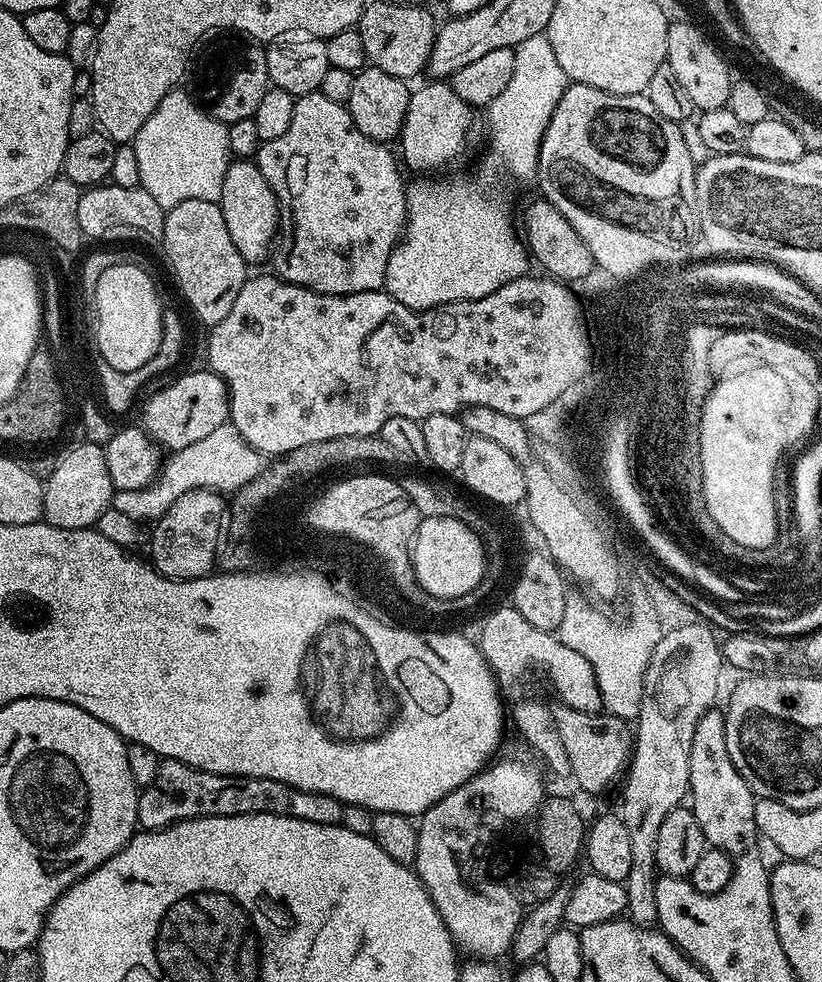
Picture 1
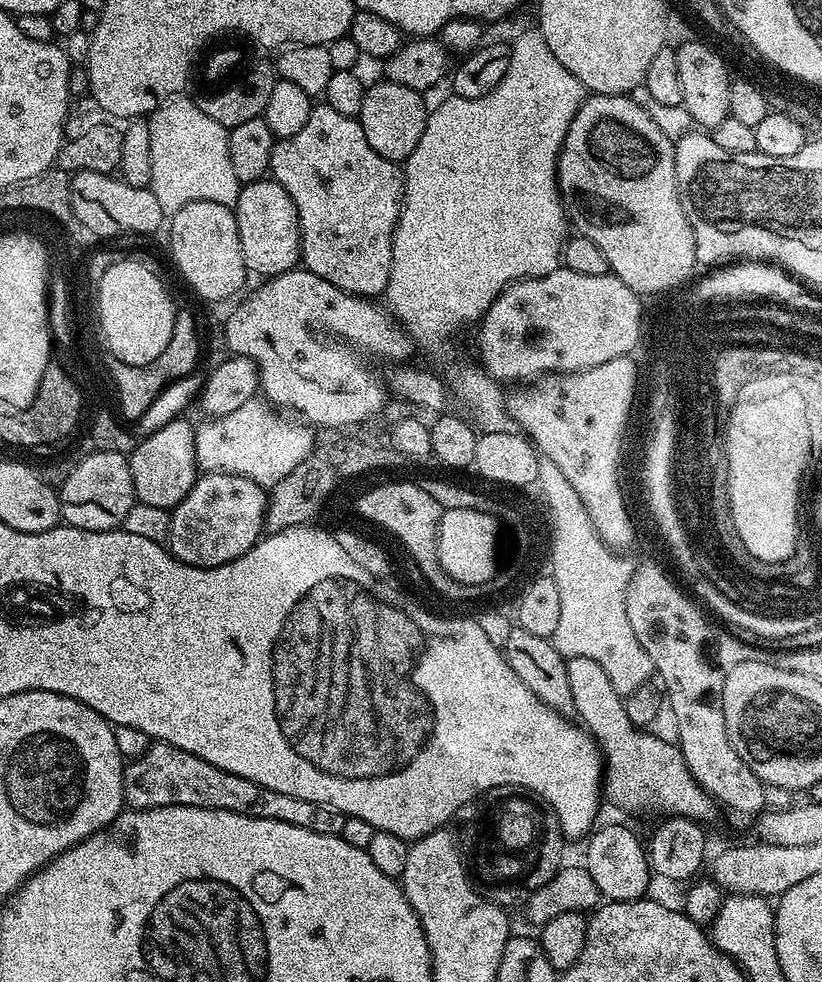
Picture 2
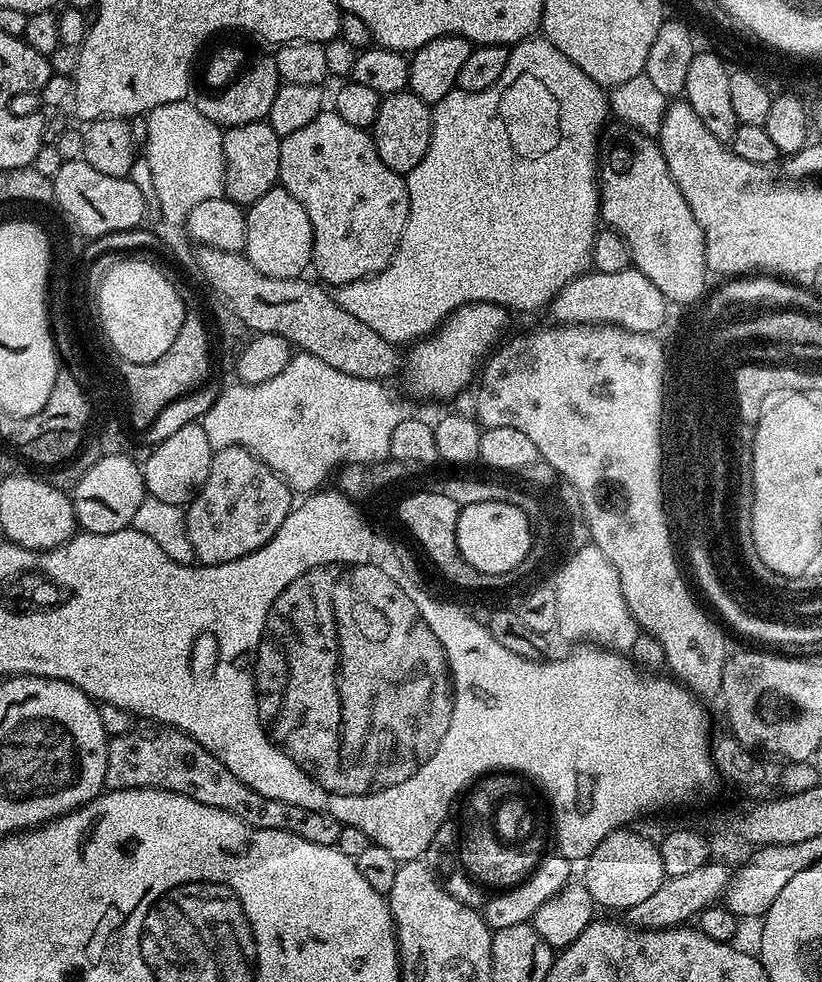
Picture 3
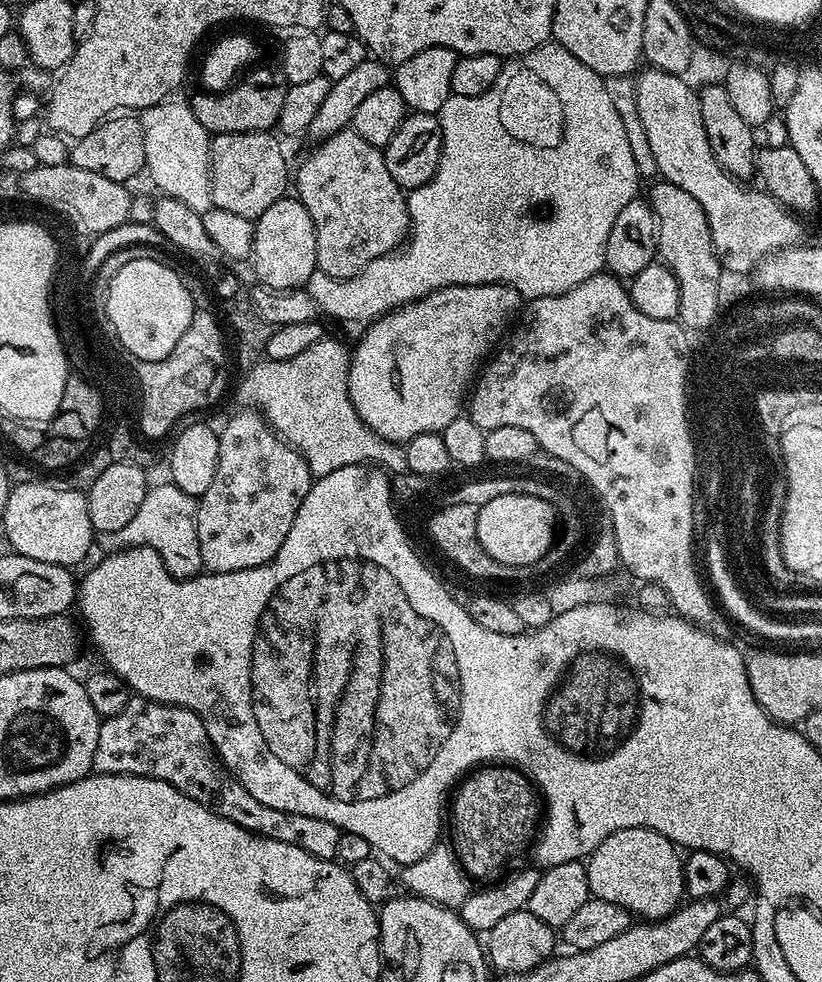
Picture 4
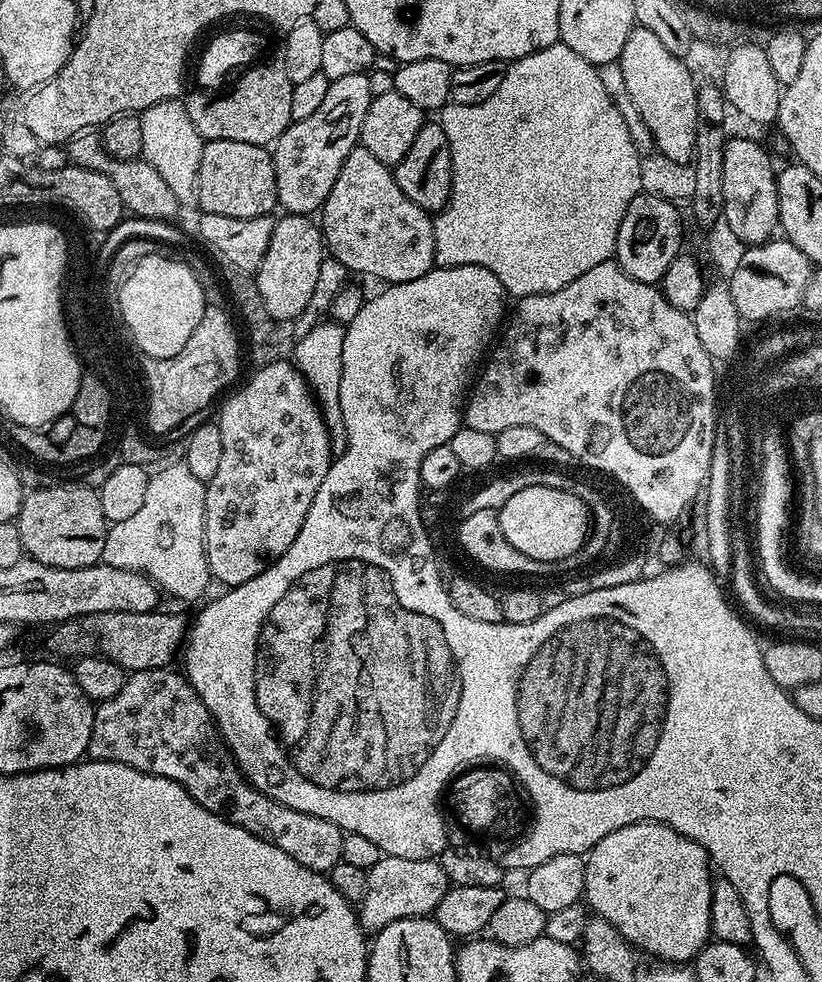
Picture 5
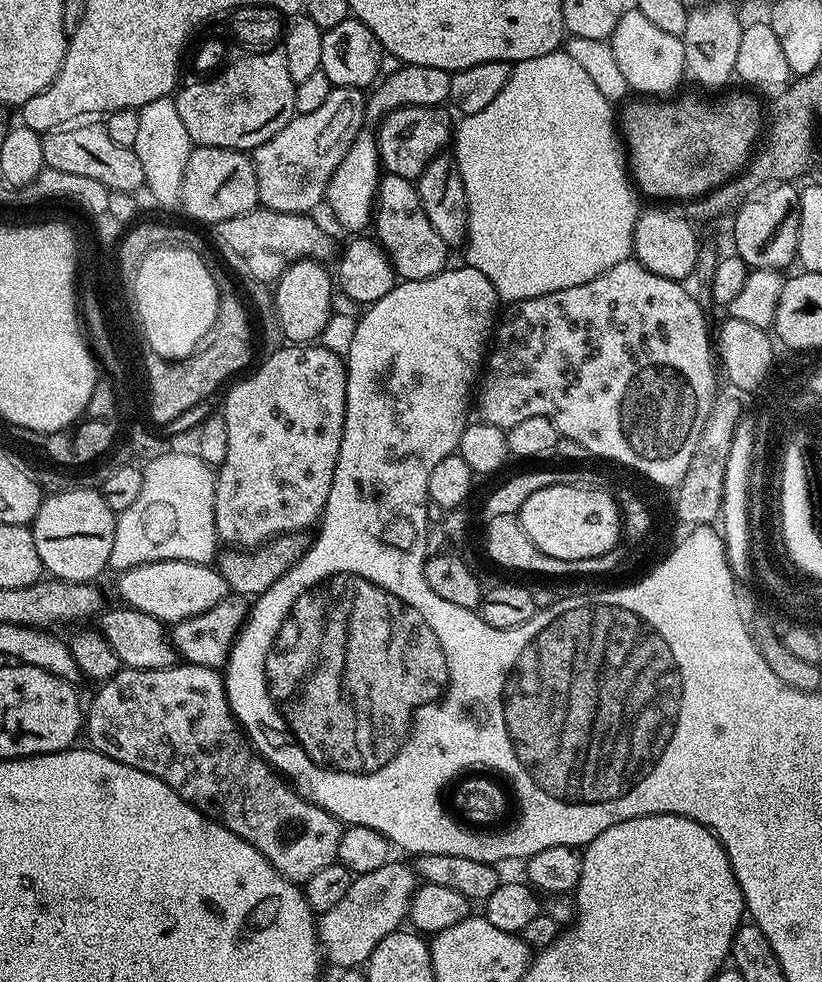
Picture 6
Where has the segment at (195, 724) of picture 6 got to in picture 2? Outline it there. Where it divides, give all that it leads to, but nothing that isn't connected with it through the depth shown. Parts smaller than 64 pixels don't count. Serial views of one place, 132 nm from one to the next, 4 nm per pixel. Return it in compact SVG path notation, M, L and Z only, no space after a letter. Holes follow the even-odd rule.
M159 742L149 743L146 754L125 763L122 790L125 805L137 812L175 804L230 810L234 814L246 814L250 818L290 822L290 826L302 826L302 830L314 830L314 834L327 836L340 834L345 817L344 812L334 806L290 798L290 794L278 794L278 790L270 790L270 786L258 786L258 782L250 782L250 778L230 774L218 766L210 766L210 762L178 746Z

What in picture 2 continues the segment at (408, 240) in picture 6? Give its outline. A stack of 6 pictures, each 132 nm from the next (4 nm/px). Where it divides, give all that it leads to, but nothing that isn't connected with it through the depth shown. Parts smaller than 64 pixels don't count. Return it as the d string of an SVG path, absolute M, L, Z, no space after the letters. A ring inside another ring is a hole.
M320 102L313 107L310 118L306 118L306 126L298 130L298 134L285 136L277 139L272 145L272 163L270 165L271 179L277 180L290 194L294 206L298 210L298 222L300 223L300 259L303 267L308 271L318 274L318 278L326 278L334 286L338 286L343 292L350 292L354 296L363 296L365 298L376 298L384 291L390 278L392 269L392 235L396 232L396 223L400 221L400 208L404 204L404 173L401 165L395 160L382 158L370 142L366 142L366 134L362 134L362 126L359 119L346 114L338 114L327 102Z

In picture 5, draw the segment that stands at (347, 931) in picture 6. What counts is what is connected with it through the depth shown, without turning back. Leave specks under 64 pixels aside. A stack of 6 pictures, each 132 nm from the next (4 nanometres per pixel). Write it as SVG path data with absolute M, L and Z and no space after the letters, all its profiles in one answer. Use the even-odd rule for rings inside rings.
M381 855L378 863L367 869L367 873L366 894L358 902L358 915L360 927L368 934L378 933L390 926L390 922L398 922L402 918L431 917L450 887L446 870L442 870L439 859Z

